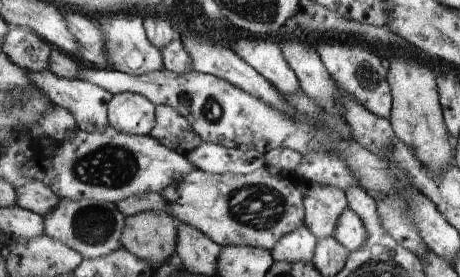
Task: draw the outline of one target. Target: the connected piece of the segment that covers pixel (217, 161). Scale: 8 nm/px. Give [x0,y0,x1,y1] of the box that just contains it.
[185,141,263,174]

